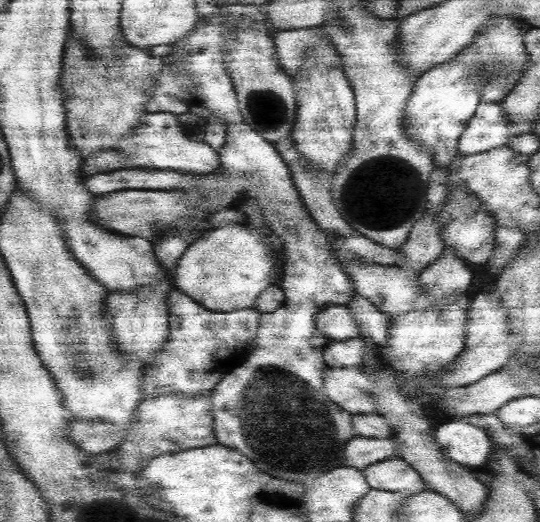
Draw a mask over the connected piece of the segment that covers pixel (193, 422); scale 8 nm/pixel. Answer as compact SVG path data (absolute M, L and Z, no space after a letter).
M187 394L165 395L140 402L133 411L129 435L118 449L124 457L147 461L160 454L204 448L217 443L210 414L209 397L189 397Z

